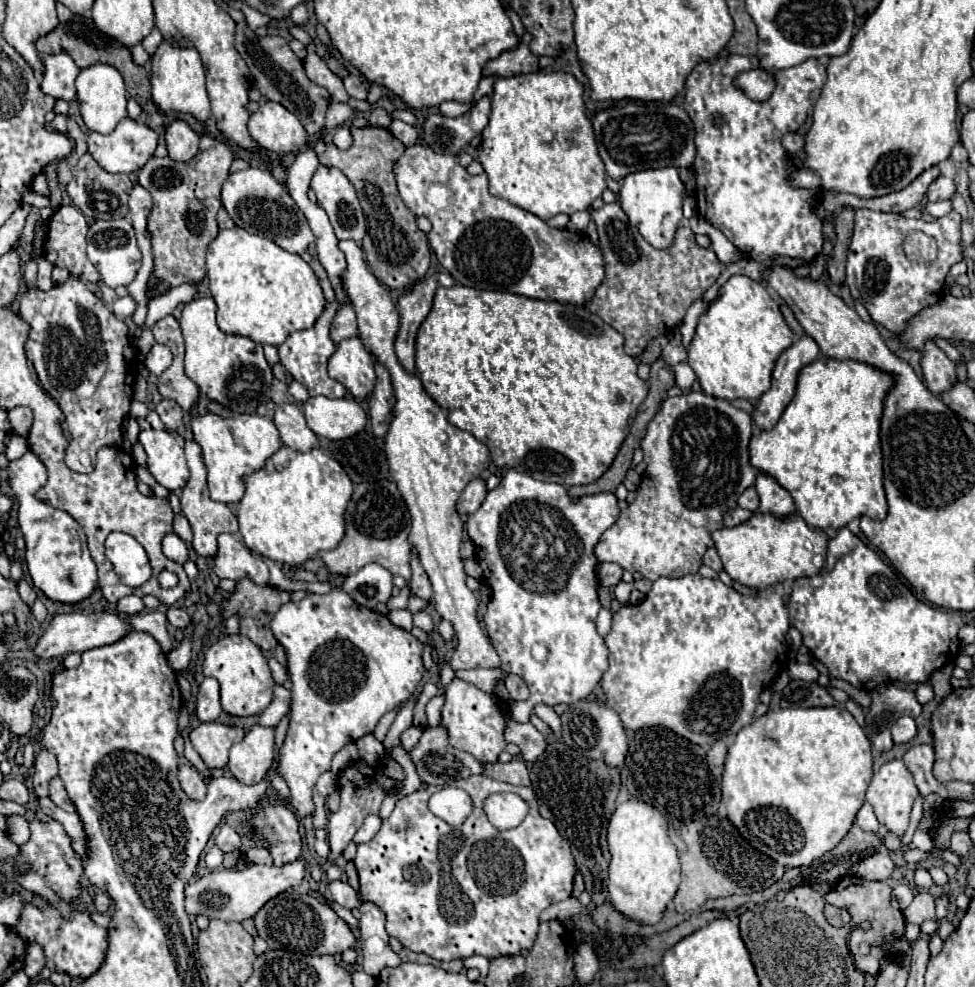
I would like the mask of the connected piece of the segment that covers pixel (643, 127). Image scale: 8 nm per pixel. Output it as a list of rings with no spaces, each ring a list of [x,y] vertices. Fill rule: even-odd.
[[[650,101],[648,105],[644,103],[628,103],[626,107],[612,107],[606,111],[600,111],[594,119],[594,133],[596,133],[596,143],[600,151],[600,159],[606,165],[606,173],[612,179],[622,179],[628,173],[642,171],[642,169],[654,169],[654,167],[690,167],[694,161],[694,125],[686,111],[674,103],[656,103]]]

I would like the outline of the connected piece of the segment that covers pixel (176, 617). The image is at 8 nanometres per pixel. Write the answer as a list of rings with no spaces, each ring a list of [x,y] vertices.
[[[170,607],[166,611],[166,617],[168,617],[168,623],[172,627],[176,627],[176,629],[184,629],[190,623],[190,615],[184,609],[180,609],[180,607]]]

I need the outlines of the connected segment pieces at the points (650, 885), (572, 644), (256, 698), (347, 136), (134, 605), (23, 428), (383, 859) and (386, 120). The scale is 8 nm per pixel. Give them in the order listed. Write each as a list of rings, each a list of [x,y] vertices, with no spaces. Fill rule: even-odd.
[[[626,801],[616,807],[612,813],[610,825],[608,825],[608,847],[612,853],[610,859],[610,879],[608,879],[608,893],[610,901],[616,907],[618,913],[628,917],[630,921],[638,925],[656,925],[664,911],[666,905],[674,899],[678,883],[680,883],[680,859],[674,843],[670,841],[666,833],[666,819],[660,815],[660,811],[654,811],[654,807],[642,803],[642,801]]]
[[[510,469],[504,479],[500,481],[500,485],[490,491],[482,503],[482,507],[468,515],[466,519],[466,533],[468,537],[474,541],[476,545],[476,561],[478,565],[482,567],[484,571],[484,579],[486,583],[492,587],[492,599],[488,603],[488,611],[484,615],[484,623],[486,623],[486,629],[488,629],[488,635],[500,655],[500,661],[502,661],[502,669],[508,671],[508,673],[516,673],[518,677],[522,677],[530,689],[530,699],[528,701],[514,702],[510,709],[511,717],[519,723],[529,722],[530,715],[533,707],[538,703],[546,703],[546,705],[558,705],[558,703],[578,703],[578,701],[584,701],[588,699],[588,695],[596,689],[602,673],[606,671],[608,667],[608,651],[606,651],[606,645],[604,645],[604,639],[596,633],[596,615],[598,615],[598,609],[600,609],[600,601],[598,601],[598,595],[596,595],[596,587],[598,587],[598,579],[596,579],[596,559],[594,559],[594,545],[598,543],[600,535],[614,525],[616,517],[618,517],[620,509],[618,509],[618,499],[614,493],[602,493],[602,495],[588,495],[588,497],[582,497],[578,501],[572,501],[568,495],[566,495],[566,489],[562,485],[556,485],[556,483],[542,483],[542,481],[536,481],[532,479],[530,475],[522,475],[514,469]]]
[[[228,635],[218,639],[204,655],[204,675],[214,677],[220,683],[222,709],[236,717],[260,715],[272,701],[274,679],[266,663],[264,653],[244,635]]]
[[[340,126],[334,135],[334,145],[338,149],[348,149],[352,145],[352,136],[348,126]]]
[[[128,595],[128,597],[122,597],[116,605],[116,609],[112,609],[110,613],[116,613],[116,615],[134,615],[134,613],[140,613],[144,611],[144,603],[138,595]]]
[[[14,407],[8,411],[8,421],[12,433],[18,437],[28,437],[32,427],[32,409],[30,407]]]
[[[486,775],[458,779],[454,785],[466,789],[474,801],[474,811],[464,825],[450,827],[430,813],[428,797],[438,791],[438,787],[428,785],[396,801],[392,815],[382,821],[382,829],[376,837],[358,845],[354,865],[360,877],[360,899],[376,903],[386,913],[386,931],[390,937],[396,937],[410,951],[426,953],[438,961],[466,959],[470,955],[494,959],[500,955],[520,955],[524,949],[530,951],[538,935],[540,913],[552,903],[572,895],[576,861],[570,845],[558,835],[554,823],[538,813],[538,801],[532,787],[514,787]],[[506,791],[520,795],[528,803],[530,811],[518,827],[496,831],[486,817],[484,801],[492,793]]]
[[[374,109],[370,115],[368,115],[368,123],[372,125],[372,127],[388,127],[390,125],[390,117],[388,117],[388,113],[384,111],[384,109]]]

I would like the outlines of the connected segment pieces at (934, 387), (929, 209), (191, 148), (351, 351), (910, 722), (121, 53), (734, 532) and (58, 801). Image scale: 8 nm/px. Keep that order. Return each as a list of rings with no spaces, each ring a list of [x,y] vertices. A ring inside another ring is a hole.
[[[930,339],[920,349],[920,365],[924,371],[924,381],[930,391],[942,393],[946,387],[952,387],[956,379],[954,361],[946,357],[946,353]]]
[[[938,201],[938,203],[922,203],[922,211],[934,215],[934,217],[942,217],[946,213],[952,211],[952,203],[950,201]]]
[[[176,119],[166,127],[166,147],[168,157],[174,161],[188,161],[198,153],[198,135],[194,129],[184,121]]]
[[[358,337],[346,339],[330,357],[328,375],[340,381],[354,399],[368,399],[376,385],[374,357]]]
[[[900,717],[892,727],[892,739],[896,745],[910,743],[916,737],[916,723],[912,717]]]
[[[74,15],[66,25],[58,25],[54,31],[42,35],[38,41],[36,41],[36,49],[38,53],[60,53],[60,51],[66,51],[70,53],[70,57],[74,59],[74,63],[84,69],[92,63],[108,63],[112,67],[116,67],[122,77],[124,77],[124,83],[126,83],[126,91],[138,101],[138,105],[146,111],[146,113],[156,113],[156,105],[152,103],[152,95],[150,93],[134,93],[138,89],[146,89],[150,87],[150,79],[148,79],[148,73],[144,67],[138,67],[134,65],[132,61],[132,55],[130,55],[130,49],[126,49],[124,45],[118,45],[114,39],[110,39],[108,35],[104,35],[102,31],[96,29],[96,25],[92,23],[92,19],[88,17],[80,17],[80,15]]]
[[[754,513],[746,523],[738,527],[724,527],[712,533],[714,547],[722,559],[724,571],[750,589],[766,589],[782,581],[794,581],[798,577],[816,575],[820,569],[814,565],[814,555],[826,555],[828,537],[820,529],[808,527],[800,515],[788,519],[776,519],[772,515]]]
[[[56,775],[49,784],[50,791],[50,799],[54,802],[54,804],[61,809],[64,809],[66,812],[76,812],[76,807],[72,803],[70,799],[68,799],[68,793],[66,793],[66,789],[64,788],[64,784],[60,777]]]

